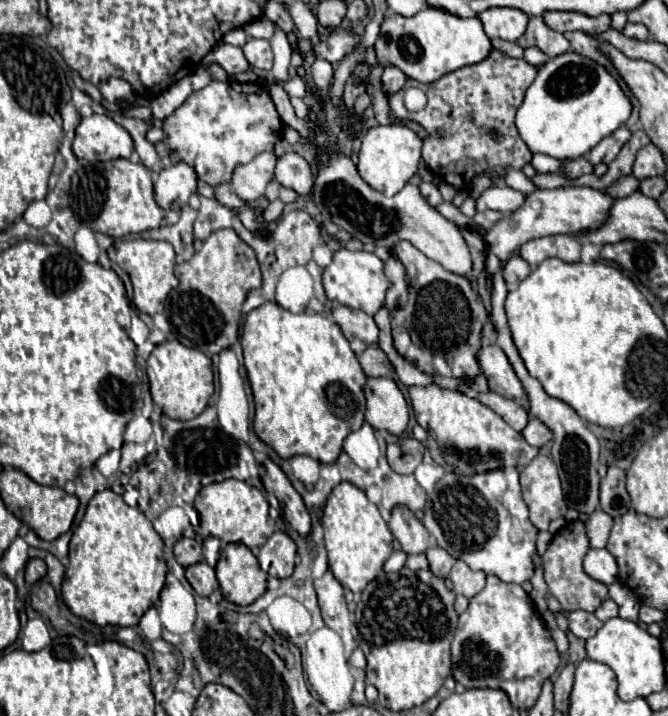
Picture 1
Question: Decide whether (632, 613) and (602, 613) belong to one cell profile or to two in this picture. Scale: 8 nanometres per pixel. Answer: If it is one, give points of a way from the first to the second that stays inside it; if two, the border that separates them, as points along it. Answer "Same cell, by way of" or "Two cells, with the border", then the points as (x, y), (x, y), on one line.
Two cells, with the border (608, 597), (612, 598), (617, 603), (617, 606), (619, 607), (618, 615)

